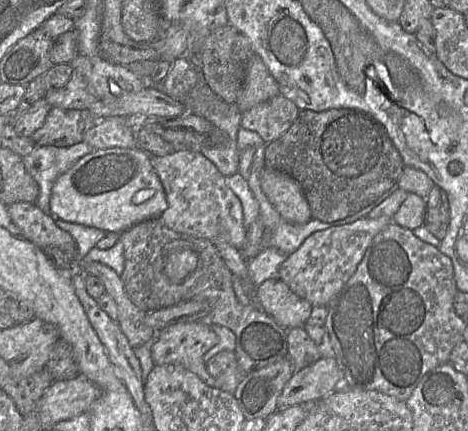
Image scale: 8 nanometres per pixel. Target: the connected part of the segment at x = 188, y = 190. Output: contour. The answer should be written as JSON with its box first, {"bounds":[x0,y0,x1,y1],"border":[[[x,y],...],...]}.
{"bounds":[152,150,246,249],"border":[[[182,150],[166,156],[153,156],[152,166],[165,190],[167,209],[160,219],[172,230],[213,241],[221,222],[227,230],[229,242],[241,249],[246,237],[243,209],[239,198],[228,187],[226,178],[201,152]]]}

